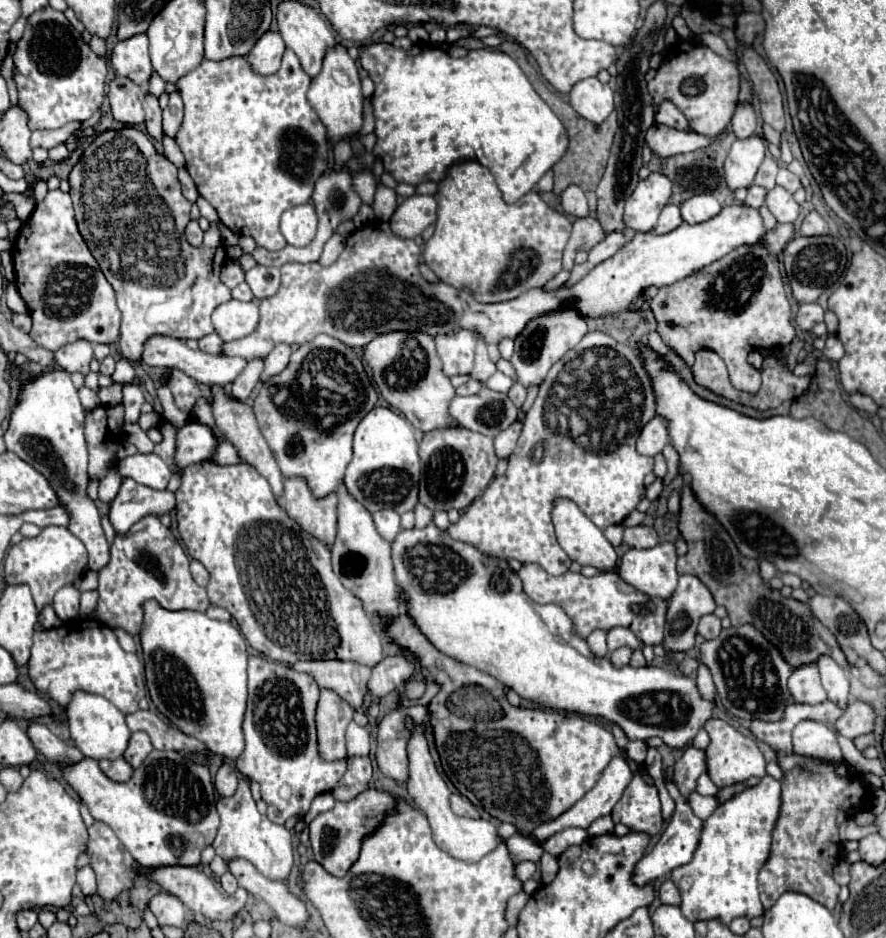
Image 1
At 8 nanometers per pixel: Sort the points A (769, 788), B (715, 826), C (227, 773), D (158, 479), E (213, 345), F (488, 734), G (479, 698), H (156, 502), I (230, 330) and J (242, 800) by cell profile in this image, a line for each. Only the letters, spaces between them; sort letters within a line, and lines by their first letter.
A B
C
D
E
F G
H
I
J

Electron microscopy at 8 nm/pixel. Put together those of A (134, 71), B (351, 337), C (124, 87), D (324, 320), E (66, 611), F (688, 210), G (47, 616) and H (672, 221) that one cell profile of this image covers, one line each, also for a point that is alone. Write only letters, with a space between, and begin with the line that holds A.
A
B D
C
E
F
G
H

